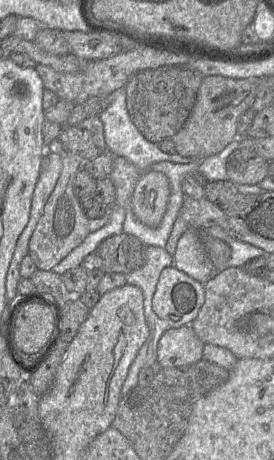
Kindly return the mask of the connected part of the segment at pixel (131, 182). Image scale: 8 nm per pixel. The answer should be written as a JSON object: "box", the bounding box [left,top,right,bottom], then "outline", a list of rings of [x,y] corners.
{"box":[109,156,143,209],"outline":[[[114,156],[113,168],[109,178],[116,190],[116,205],[125,209],[130,209],[130,201],[143,171],[139,170],[127,159]]]}

